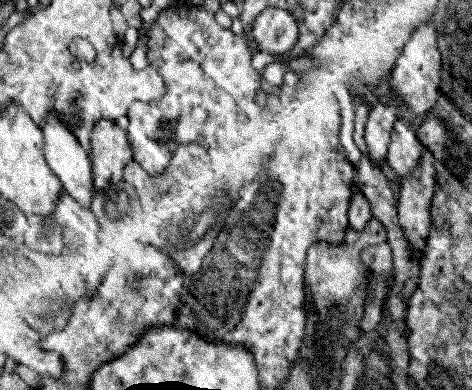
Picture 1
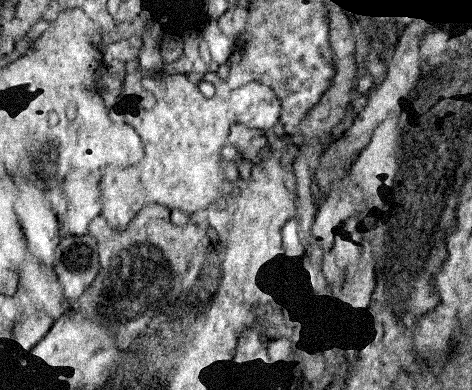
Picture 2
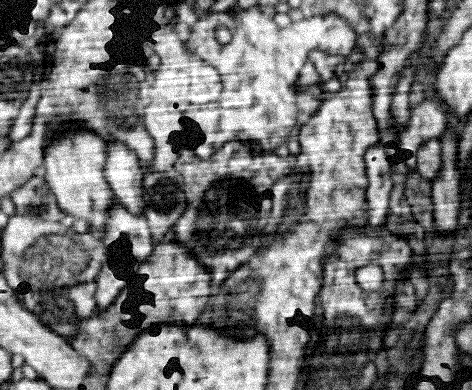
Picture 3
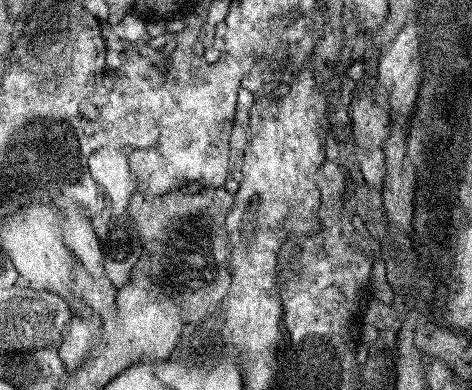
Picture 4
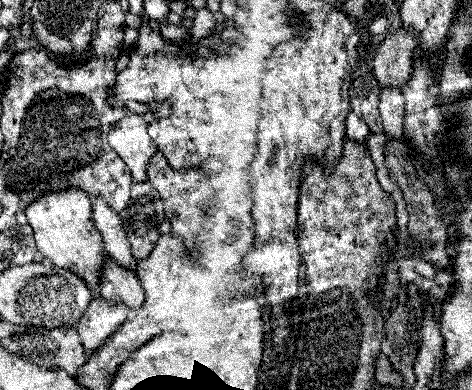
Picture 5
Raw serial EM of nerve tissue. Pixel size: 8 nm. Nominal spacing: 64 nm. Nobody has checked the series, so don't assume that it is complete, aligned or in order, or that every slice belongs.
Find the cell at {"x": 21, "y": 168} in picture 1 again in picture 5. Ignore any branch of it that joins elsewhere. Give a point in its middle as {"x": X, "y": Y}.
{"x": 64, "y": 232}

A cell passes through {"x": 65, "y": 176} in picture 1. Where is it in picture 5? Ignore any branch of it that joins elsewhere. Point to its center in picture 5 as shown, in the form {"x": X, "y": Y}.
{"x": 118, "y": 247}

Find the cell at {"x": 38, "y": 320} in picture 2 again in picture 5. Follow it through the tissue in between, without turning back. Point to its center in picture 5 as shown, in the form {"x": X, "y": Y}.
{"x": 102, "y": 319}

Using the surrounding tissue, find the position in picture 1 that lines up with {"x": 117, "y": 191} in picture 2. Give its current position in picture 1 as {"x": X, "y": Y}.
{"x": 147, "y": 133}

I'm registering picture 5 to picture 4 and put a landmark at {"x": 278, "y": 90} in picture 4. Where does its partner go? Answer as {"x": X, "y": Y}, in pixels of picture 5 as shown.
{"x": 299, "y": 44}

